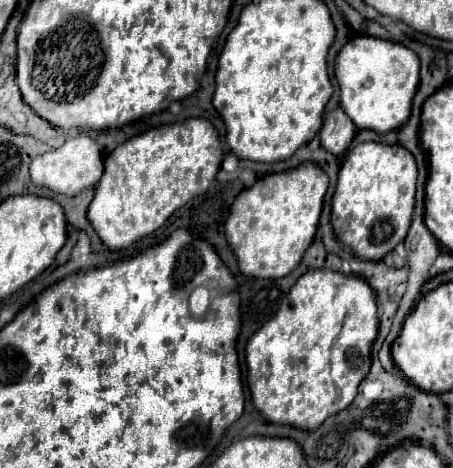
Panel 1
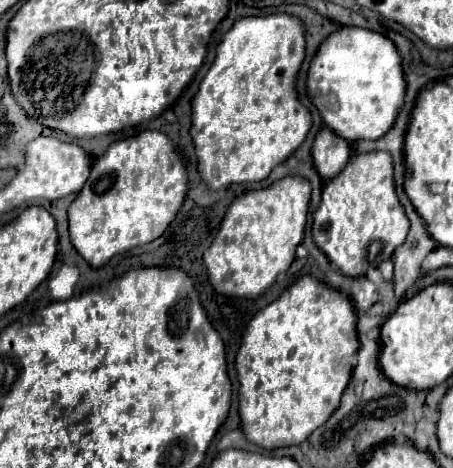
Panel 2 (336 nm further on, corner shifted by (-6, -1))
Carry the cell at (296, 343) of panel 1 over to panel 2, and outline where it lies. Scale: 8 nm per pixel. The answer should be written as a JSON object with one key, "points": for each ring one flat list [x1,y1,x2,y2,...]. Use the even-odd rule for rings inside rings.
{"points":[[302,275,274,303,260,309,248,323,236,355,240,381,240,421,248,441,260,447,290,447,302,443,338,409,352,375,352,359,360,349,356,311,348,297,312,275]]}

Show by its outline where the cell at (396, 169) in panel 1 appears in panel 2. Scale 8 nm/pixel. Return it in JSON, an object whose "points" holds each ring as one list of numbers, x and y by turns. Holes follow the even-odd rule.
{"points":[[384,151,356,153,338,177,326,181,312,225,316,245,340,273,350,277,366,275,368,269,390,259,406,241,408,231,410,221,396,195,392,155]]}

